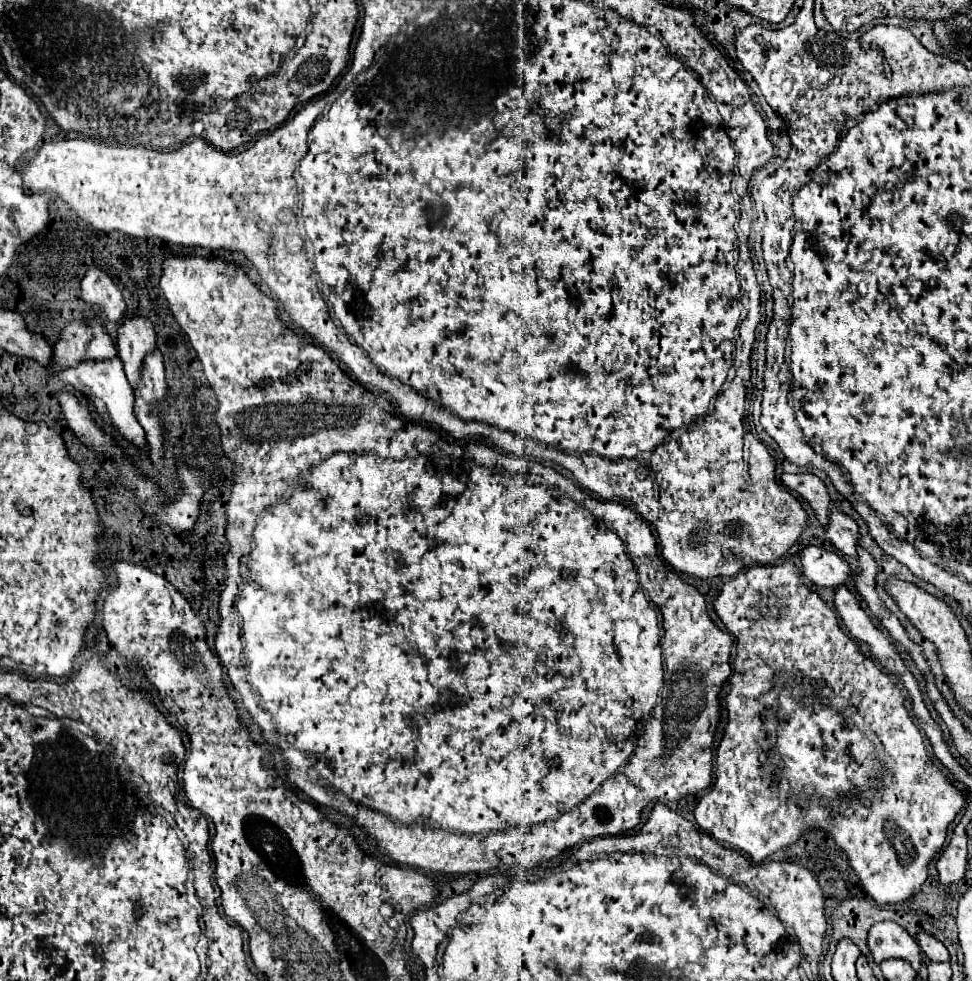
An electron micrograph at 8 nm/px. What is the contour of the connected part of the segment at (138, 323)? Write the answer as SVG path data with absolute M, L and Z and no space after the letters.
M142 316L124 318L122 326L118 326L118 338L116 338L118 358L124 362L124 370L132 386L138 386L142 358L154 348L154 344L156 344L156 332L154 324L148 318Z

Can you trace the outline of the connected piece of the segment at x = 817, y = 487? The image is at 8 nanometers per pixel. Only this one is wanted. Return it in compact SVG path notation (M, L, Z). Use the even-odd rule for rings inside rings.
M784 472L784 474L780 476L780 480L782 480L782 484L784 484L788 490L796 492L802 500L806 500L808 506L814 510L818 522L820 522L822 526L826 526L826 522L828 522L828 512L830 512L830 510L828 510L830 496L828 496L828 492L826 492L824 482L822 482L816 474L810 474L810 472L806 472L806 474L786 474L786 472Z

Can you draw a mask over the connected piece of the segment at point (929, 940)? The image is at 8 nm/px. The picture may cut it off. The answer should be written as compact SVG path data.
M918 932L916 942L918 942L922 954L926 954L928 960L934 960L934 962L948 962L950 960L950 954L948 954L946 946L938 938L934 938L926 932Z

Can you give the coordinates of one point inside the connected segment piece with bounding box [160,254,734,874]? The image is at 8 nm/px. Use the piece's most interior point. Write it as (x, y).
(483, 607)

